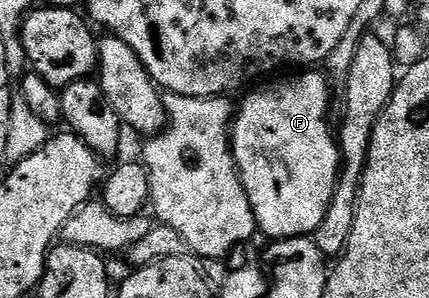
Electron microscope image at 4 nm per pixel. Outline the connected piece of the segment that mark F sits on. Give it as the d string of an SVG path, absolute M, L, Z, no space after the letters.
M304 70L301 72L304 72L301 74L301 76L292 76L289 78L289 80L273 79L271 82L268 82L273 82L273 84L268 84L265 86L265 88L260 88L257 90L257 92L250 93L249 96L246 97L245 100L241 102L241 104L238 104L238 107L235 109L234 119L232 121L232 130L230 133L232 137L232 156L236 159L236 169L240 171L240 181L242 182L242 186L244 187L244 189L246 190L246 194L250 198L250 206L254 210L254 218L256 219L257 229L259 229L261 233L265 232L266 235L272 236L268 238L271 238L276 242L279 242L281 240L289 240L290 238L294 238L295 236L312 236L313 233L315 233L316 227L319 226L322 222L322 218L326 218L326 210L328 209L328 207L330 206L330 202L332 201L332 195L334 194L334 190L336 189L337 183L339 181L340 169L342 167L340 145L338 143L337 137L334 135L333 129L332 132L330 129L328 129L328 103L330 103L332 100L332 88L330 85L328 85L327 78L324 77L322 73L320 73L320 70Z

